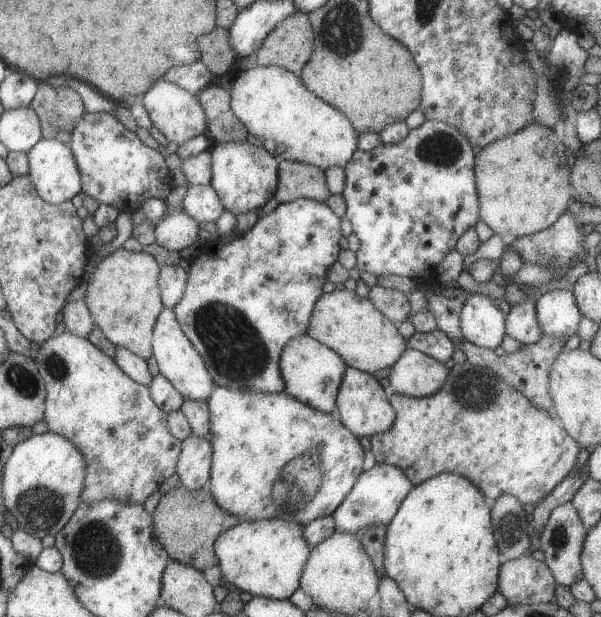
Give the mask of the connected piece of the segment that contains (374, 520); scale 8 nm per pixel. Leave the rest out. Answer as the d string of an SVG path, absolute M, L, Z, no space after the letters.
M374 464L371 469L362 471L353 487L349 489L349 493L345 495L345 499L333 511L335 529L353 533L358 537L358 532L365 529L367 525L387 526L393 515L397 513L401 501L413 487L401 469L384 464Z

